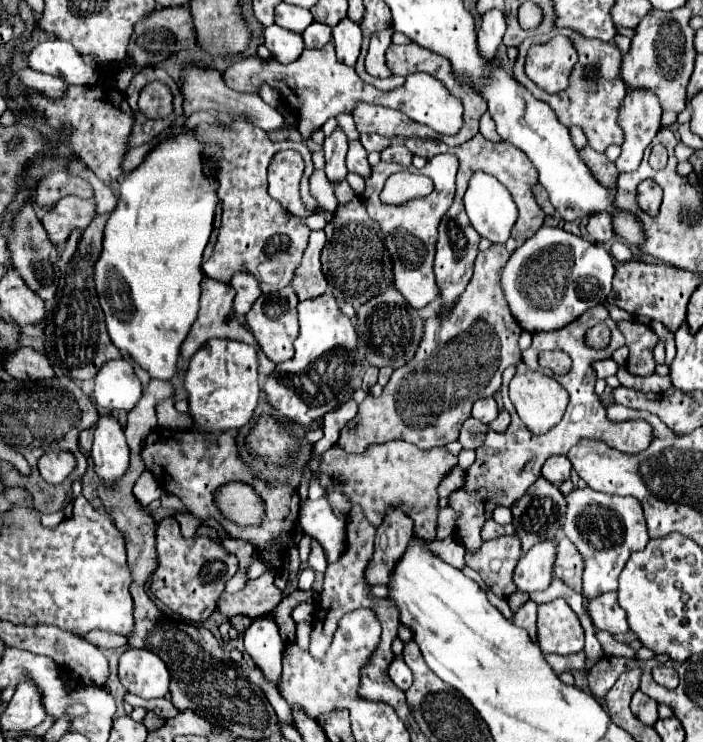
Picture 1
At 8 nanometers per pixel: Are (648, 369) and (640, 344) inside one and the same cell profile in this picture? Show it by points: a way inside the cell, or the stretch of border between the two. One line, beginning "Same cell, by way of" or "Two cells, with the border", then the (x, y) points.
Same cell, by way of (637, 355)

